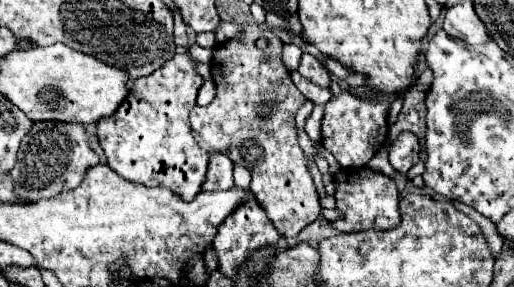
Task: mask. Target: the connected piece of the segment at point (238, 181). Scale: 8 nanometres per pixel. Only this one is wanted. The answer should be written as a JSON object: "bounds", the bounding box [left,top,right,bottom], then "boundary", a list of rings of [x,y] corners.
{"bounds":[235,166,251,188],"boundary":[[[235,166],[235,186],[249,188],[249,182],[251,182],[251,172],[243,166]]]}

